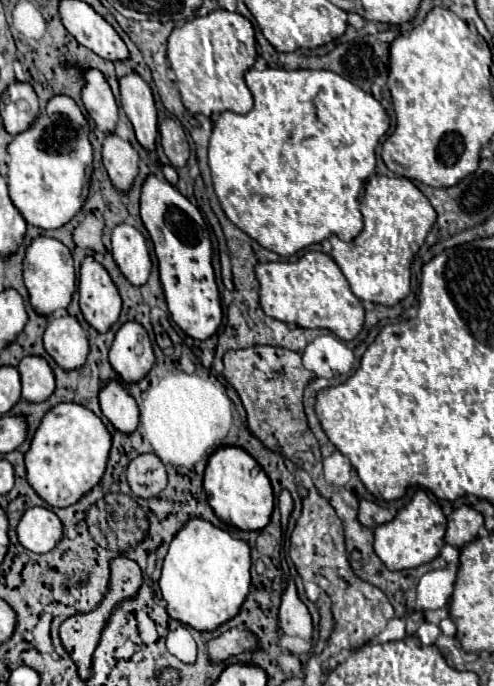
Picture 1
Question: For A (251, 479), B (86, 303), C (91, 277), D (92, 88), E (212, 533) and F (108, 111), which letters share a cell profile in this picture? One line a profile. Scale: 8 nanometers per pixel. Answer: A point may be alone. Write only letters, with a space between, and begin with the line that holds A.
A
B C
D F
E

